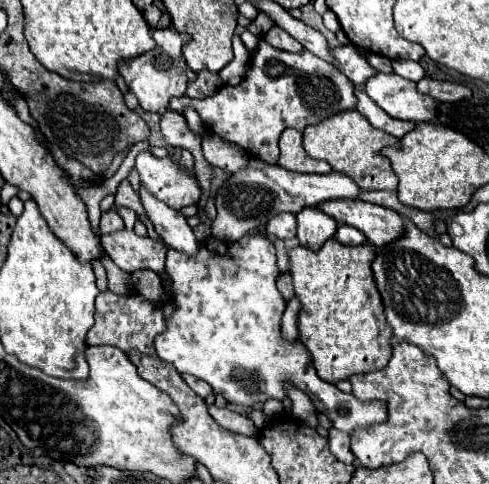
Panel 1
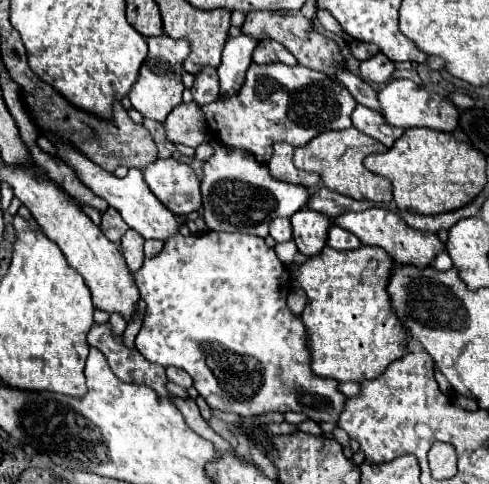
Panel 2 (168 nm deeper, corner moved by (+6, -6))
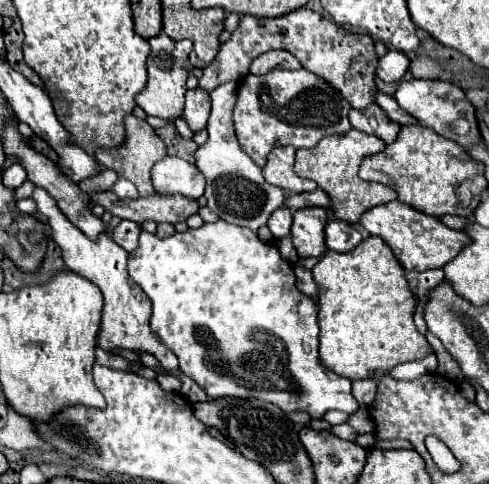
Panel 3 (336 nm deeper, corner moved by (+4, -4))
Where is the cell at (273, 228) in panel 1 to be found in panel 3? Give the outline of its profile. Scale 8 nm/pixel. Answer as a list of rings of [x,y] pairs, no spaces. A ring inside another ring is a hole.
[[[281,206],[281,208],[277,208],[277,210],[269,216],[267,226],[269,226],[269,230],[271,230],[273,236],[285,238],[285,236],[289,236],[289,232],[291,232],[291,222],[293,222],[291,210],[285,208],[285,206]]]

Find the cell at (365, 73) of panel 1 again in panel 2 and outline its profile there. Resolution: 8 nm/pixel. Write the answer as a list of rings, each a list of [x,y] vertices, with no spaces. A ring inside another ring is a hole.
[[[375,54],[373,58],[359,64],[361,78],[367,82],[375,82],[375,84],[387,82],[391,78],[393,70],[395,70],[395,66],[389,58],[385,58],[385,54]]]

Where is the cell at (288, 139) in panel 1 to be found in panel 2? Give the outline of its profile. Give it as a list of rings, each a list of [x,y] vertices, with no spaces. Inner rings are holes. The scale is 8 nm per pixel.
[[[277,142],[273,146],[273,156],[271,156],[267,168],[273,174],[273,178],[283,180],[283,182],[301,184],[301,186],[309,186],[309,188],[317,188],[321,184],[319,174],[303,172],[293,164],[293,146],[285,144],[285,142]]]

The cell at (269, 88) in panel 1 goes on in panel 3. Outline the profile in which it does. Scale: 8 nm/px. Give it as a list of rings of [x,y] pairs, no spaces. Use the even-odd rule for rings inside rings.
[[[275,68],[263,76],[253,76],[247,74],[241,84],[239,84],[239,92],[237,92],[237,102],[235,102],[235,110],[233,110],[233,124],[235,124],[235,134],[237,134],[237,142],[241,146],[241,150],[261,168],[267,162],[267,154],[277,148],[277,146],[295,146],[295,148],[315,148],[317,142],[325,136],[333,136],[333,134],[345,134],[351,130],[347,112],[351,110],[351,104],[331,86],[327,84],[323,78],[307,72],[307,70],[281,70]]]

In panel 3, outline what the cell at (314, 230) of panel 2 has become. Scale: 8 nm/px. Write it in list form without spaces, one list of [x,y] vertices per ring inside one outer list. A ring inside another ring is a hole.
[[[313,206],[303,208],[293,214],[293,226],[291,226],[291,240],[299,254],[299,258],[309,256],[323,256],[325,254],[325,240],[323,240],[323,228],[327,224],[327,210]]]

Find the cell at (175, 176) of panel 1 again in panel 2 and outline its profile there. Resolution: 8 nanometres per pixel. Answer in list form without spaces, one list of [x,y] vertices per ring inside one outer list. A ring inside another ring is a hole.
[[[157,158],[147,164],[143,178],[151,192],[177,216],[187,216],[201,208],[199,180],[195,172],[173,158]]]

